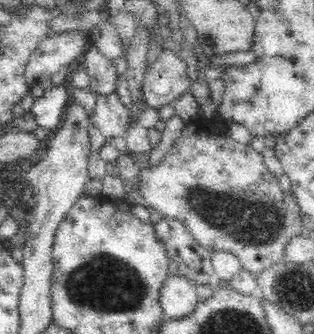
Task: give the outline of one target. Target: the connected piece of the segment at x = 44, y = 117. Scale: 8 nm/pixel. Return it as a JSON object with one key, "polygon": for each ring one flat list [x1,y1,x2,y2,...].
{"polygon":[[65,79,61,84,52,84,44,90,41,98,36,98,30,111,35,113,35,119,41,128,54,131,61,123,63,112,68,110,69,94,71,94,71,80]]}

